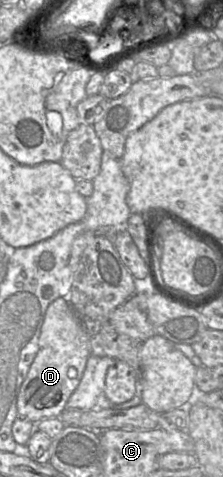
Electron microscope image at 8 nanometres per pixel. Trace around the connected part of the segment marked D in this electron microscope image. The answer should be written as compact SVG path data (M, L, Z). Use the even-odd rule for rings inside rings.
M57 298L46 310L38 352L18 393L18 416L35 424L43 419L59 417L79 385L90 355L89 336L68 298Z

